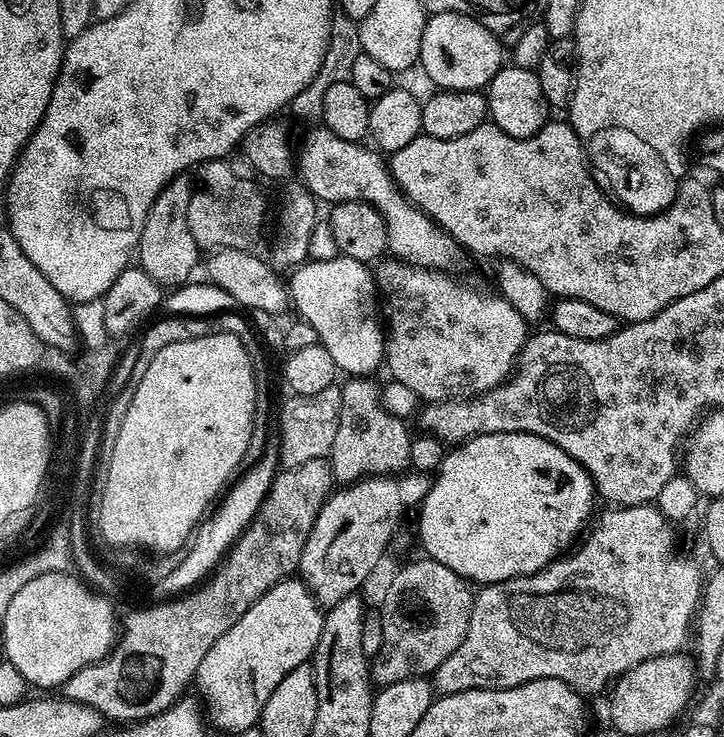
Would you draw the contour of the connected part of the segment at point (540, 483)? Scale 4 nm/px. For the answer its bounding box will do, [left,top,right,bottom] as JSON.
[419,432,594,586]

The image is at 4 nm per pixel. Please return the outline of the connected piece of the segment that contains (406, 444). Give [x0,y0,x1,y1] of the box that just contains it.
[330,376,412,482]

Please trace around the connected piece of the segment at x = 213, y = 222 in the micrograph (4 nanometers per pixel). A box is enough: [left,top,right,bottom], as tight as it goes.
[189,160,264,249]

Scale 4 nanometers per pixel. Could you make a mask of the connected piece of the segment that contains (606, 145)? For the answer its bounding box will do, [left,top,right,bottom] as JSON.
[586,120,678,215]

